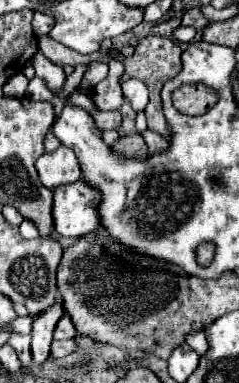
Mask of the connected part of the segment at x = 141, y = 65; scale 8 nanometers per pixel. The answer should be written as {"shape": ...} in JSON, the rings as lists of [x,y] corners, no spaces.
{"shape":[[[146,35],[138,41],[136,45],[136,51],[132,57],[124,57],[120,55],[120,61],[124,63],[124,69],[130,77],[136,77],[136,79],[142,79],[146,85],[148,85],[149,90],[149,101],[146,105],[146,117],[148,117],[148,129],[164,135],[166,139],[170,139],[170,129],[168,129],[168,123],[164,119],[164,113],[162,113],[162,103],[160,103],[160,91],[162,91],[162,85],[176,77],[178,69],[182,67],[182,61],[180,61],[180,47],[168,39],[168,37],[162,37],[162,35]]]}

